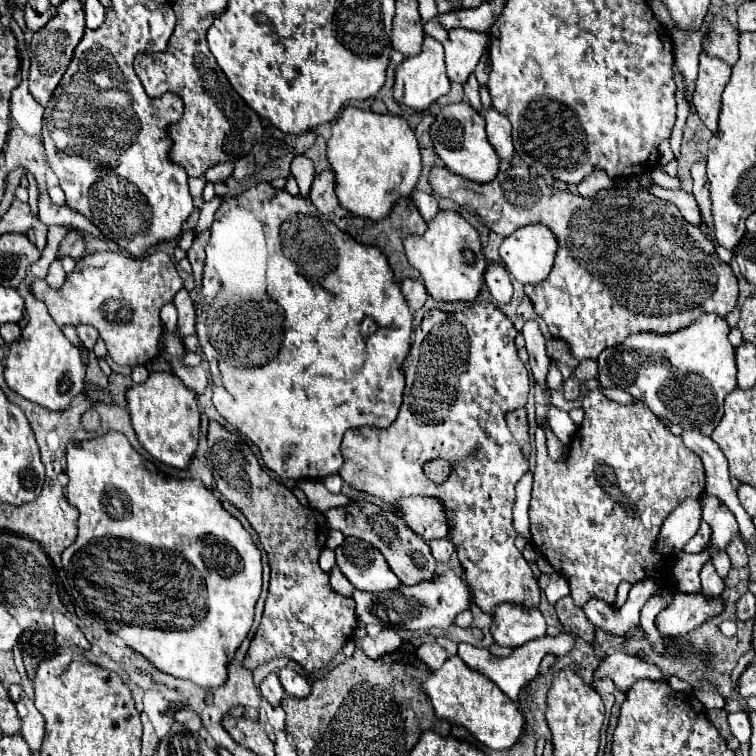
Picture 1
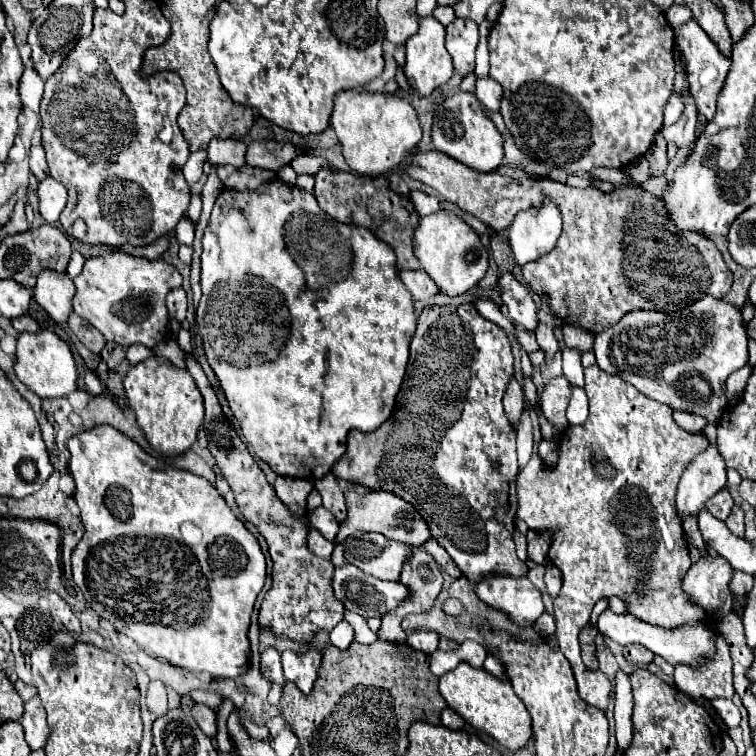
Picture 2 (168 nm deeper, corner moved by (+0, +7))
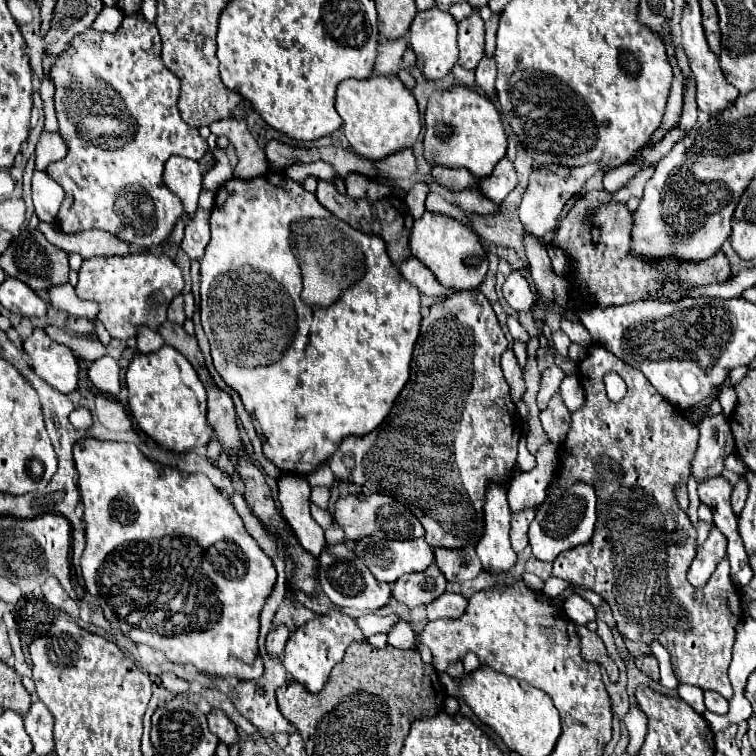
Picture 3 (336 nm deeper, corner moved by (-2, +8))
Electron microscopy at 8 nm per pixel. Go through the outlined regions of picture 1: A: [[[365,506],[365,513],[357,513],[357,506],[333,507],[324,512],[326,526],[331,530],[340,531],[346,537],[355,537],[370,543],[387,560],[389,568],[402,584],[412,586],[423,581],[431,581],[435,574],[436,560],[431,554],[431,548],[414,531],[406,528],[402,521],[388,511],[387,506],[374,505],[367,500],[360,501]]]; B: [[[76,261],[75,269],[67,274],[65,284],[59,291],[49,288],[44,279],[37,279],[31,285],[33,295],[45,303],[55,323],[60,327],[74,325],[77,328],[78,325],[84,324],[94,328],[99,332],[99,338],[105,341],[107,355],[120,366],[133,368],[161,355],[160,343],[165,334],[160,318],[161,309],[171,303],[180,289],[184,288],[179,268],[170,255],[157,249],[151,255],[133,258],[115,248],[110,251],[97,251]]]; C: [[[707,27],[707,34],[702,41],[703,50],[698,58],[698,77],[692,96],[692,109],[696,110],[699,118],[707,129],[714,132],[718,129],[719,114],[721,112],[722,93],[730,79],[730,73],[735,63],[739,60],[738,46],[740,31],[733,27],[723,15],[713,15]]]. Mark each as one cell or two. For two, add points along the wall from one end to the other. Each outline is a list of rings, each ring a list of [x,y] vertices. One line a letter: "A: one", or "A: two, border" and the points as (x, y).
A: one
B: one
C: two, border (703, 52), (711, 56), (717, 56), (731, 68)

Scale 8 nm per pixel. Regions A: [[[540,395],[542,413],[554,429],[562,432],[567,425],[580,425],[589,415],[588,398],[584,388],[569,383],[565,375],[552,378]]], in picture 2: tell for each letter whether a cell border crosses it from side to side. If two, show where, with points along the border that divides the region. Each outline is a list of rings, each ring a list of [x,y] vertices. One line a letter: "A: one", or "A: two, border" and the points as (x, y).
A: two, border (571, 384), (570, 399), (564, 414), (567, 424)

